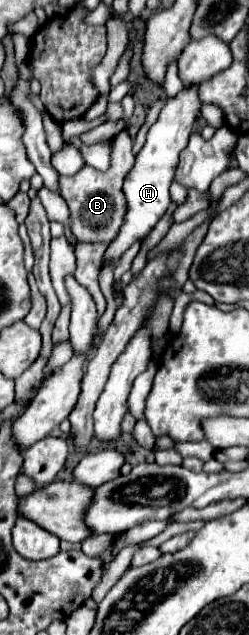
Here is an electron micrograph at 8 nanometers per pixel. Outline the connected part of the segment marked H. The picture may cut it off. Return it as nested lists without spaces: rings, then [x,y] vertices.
[[[183,88],[175,98],[171,98],[163,106],[157,122],[149,128],[147,142],[141,148],[141,152],[137,154],[135,166],[131,168],[131,172],[127,174],[125,184],[123,184],[123,192],[127,196],[125,222],[123,222],[117,238],[105,250],[103,264],[113,262],[117,266],[123,252],[129,250],[135,242],[141,242],[143,238],[147,238],[149,232],[153,230],[153,226],[167,212],[167,208],[171,204],[169,186],[171,186],[171,182],[175,178],[175,168],[179,164],[179,152],[187,146],[187,138],[191,134],[191,128],[193,128],[193,122],[195,122],[197,114],[199,114],[199,108],[201,108],[201,100],[197,96],[197,88],[195,90]]]

